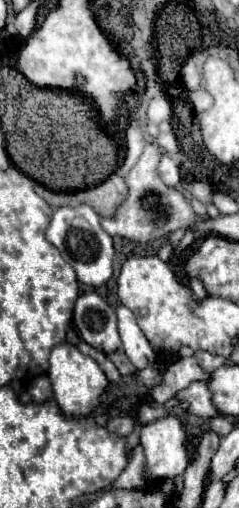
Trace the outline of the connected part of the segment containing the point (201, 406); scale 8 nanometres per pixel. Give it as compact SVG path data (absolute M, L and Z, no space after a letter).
M193 382L189 388L179 392L181 398L185 398L189 402L189 412L203 416L203 418L213 418L219 414L217 406L213 406L213 394L211 390L201 384L201 382Z

